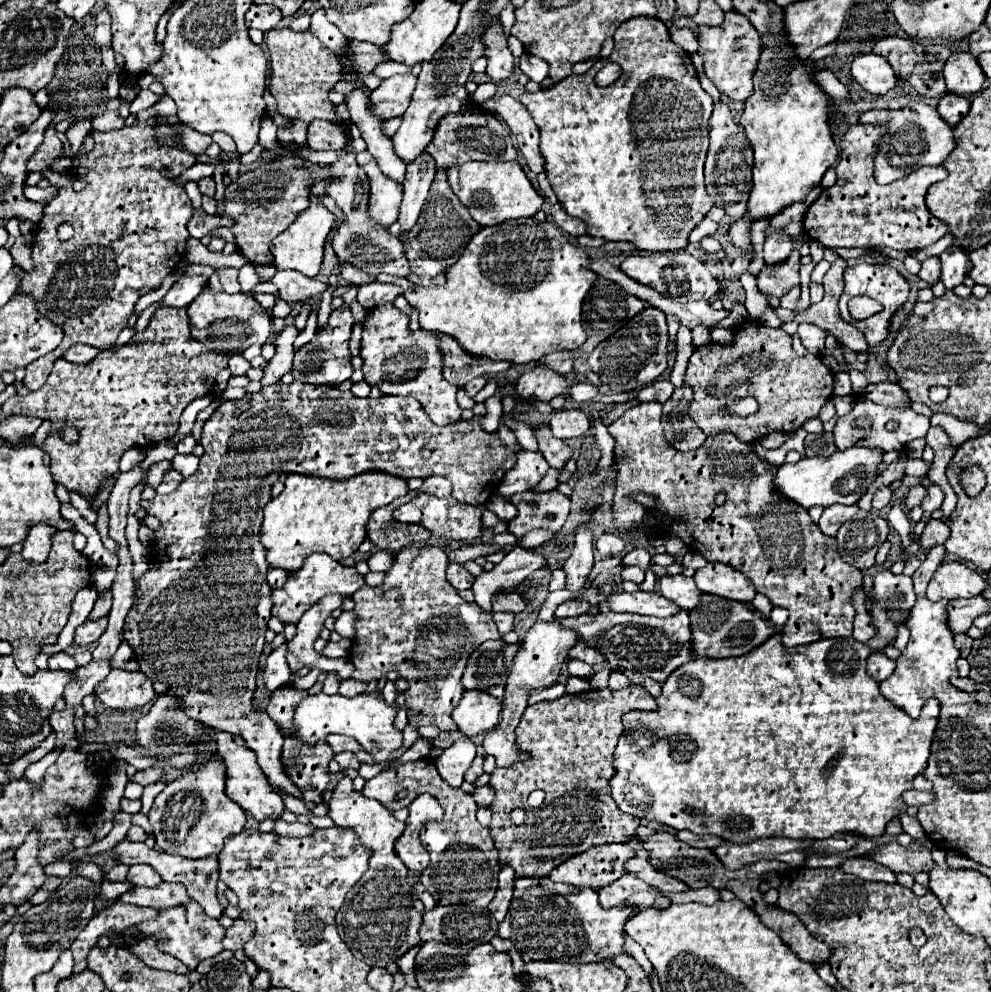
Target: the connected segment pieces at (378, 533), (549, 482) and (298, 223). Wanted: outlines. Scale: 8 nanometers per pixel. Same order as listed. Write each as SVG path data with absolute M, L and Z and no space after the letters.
M394 505L380 507L372 513L368 521L368 539L384 551L400 551L410 545L418 545L430 539L430 531L426 531L420 525L410 523L398 523L392 519Z
M550 467L548 473L542 477L542 481L538 483L538 489L536 489L536 491L552 491L552 489L556 489L556 485L558 485L558 475L560 475L560 473L562 473L560 469Z
M322 179L318 181L312 189L310 189L310 207L304 209L302 213L298 213L298 217L294 219L294 223L282 231L278 237L274 237L272 241L272 255L274 255L274 267L278 269L296 269L306 277L314 277L320 271L320 263L322 263L322 251L324 251L324 241L328 237L328 233L332 231L336 217L324 207L322 197L326 195L330 181Z

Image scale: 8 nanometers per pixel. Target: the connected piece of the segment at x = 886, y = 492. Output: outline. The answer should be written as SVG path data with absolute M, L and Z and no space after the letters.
M882 487L882 489L874 495L874 499L872 499L872 509L882 511L882 509L890 503L890 499L892 499L892 491L890 491L888 487Z

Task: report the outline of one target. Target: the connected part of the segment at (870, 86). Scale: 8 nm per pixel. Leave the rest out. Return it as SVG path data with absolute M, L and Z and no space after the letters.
M876 53L858 55L852 63L852 77L870 95L886 95L896 87L896 75L886 57Z

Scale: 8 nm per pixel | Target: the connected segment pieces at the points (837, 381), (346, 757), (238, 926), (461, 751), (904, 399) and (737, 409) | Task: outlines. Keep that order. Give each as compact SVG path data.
M838 372L834 375L834 395L846 396L852 394L852 384L847 372Z
M342 751L342 753L338 753L336 757L334 757L338 763L340 763L340 767L352 767L352 769L358 769L360 767L360 761L358 761L358 757L356 757L356 753L352 753L352 751Z
M234 919L232 927L226 929L226 935L224 935L224 949L230 949L230 951L240 951L244 949L246 941L250 941L250 937L254 935L254 927L242 919Z
M462 737L454 745L444 749L444 753L434 761L434 765L440 773L440 777L452 789L458 789L462 785L464 773L468 771L474 757L476 757L476 745L472 743L472 739Z
M870 383L862 389L862 393L854 395L858 401L874 401L880 405L910 405L908 395L904 393L904 389L896 383Z
M742 399L742 401L736 401L730 405L730 411L736 413L736 415L750 415L756 411L756 401L754 399Z

